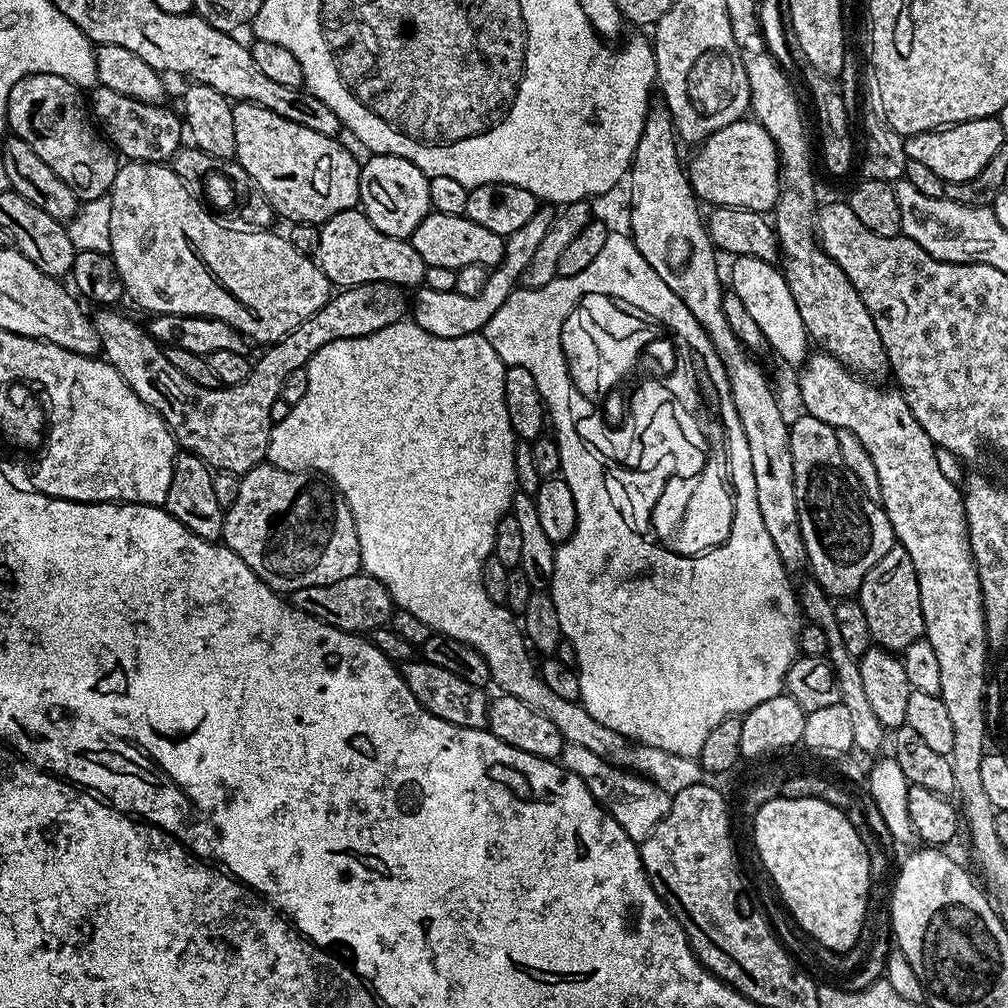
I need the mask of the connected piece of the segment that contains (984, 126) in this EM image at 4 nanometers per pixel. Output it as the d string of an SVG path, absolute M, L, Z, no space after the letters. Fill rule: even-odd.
M987 116L981 120L949 124L948 127L936 128L933 132L919 132L913 136L905 136L903 142L909 160L923 162L927 168L934 170L934 174L938 174L938 178L946 178L950 182L966 182L978 175L982 166L986 166L986 162L990 162L990 158L998 154L998 146L1006 142L1006 137L1002 134L1002 126L998 126L998 122L993 117Z

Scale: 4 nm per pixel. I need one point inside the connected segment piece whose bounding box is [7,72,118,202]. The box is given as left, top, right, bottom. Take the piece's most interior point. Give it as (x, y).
(46, 110)

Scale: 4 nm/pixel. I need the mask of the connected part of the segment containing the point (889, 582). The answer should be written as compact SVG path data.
M900 543L893 544L882 558L878 558L878 562L874 562L870 574L862 578L858 599L862 610L866 610L866 623L870 625L873 645L903 654L915 640L924 636L918 574L914 570L914 562L910 562L910 554L906 554Z

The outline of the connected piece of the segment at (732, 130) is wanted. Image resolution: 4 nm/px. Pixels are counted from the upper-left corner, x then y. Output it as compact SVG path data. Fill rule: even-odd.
M755 119L736 120L730 126L710 134L710 138L706 138L698 150L693 152L696 153L692 161L689 159L686 164L688 180L701 201L709 200L712 206L745 208L761 214L771 213L775 209L776 197L780 194L780 156L776 153L768 131L757 124Z

